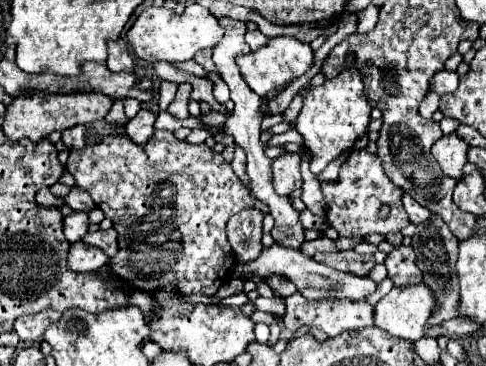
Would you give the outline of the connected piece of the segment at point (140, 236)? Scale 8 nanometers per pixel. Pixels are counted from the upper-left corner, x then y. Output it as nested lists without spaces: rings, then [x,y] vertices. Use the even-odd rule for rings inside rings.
[[[156,129],[148,143],[138,145],[126,135],[110,137],[98,145],[84,149],[72,149],[66,169],[74,175],[76,185],[86,189],[98,209],[114,223],[118,233],[118,253],[110,259],[108,267],[120,279],[134,289],[156,293],[168,285],[174,285],[182,295],[204,293],[214,295],[218,287],[228,279],[226,259],[232,259],[234,251],[226,239],[226,221],[246,207],[258,207],[268,213],[268,207],[254,199],[242,181],[234,175],[232,167],[206,145],[192,145],[174,137],[172,131]]]

